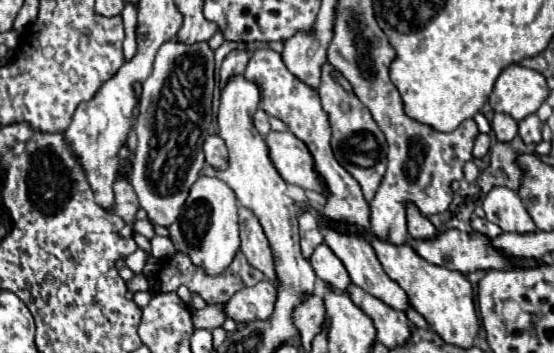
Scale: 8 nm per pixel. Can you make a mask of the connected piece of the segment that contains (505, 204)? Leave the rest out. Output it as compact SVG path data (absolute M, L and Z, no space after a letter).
M494 187L484 203L486 219L496 223L504 233L534 233L536 225L524 209L516 191L506 187Z

